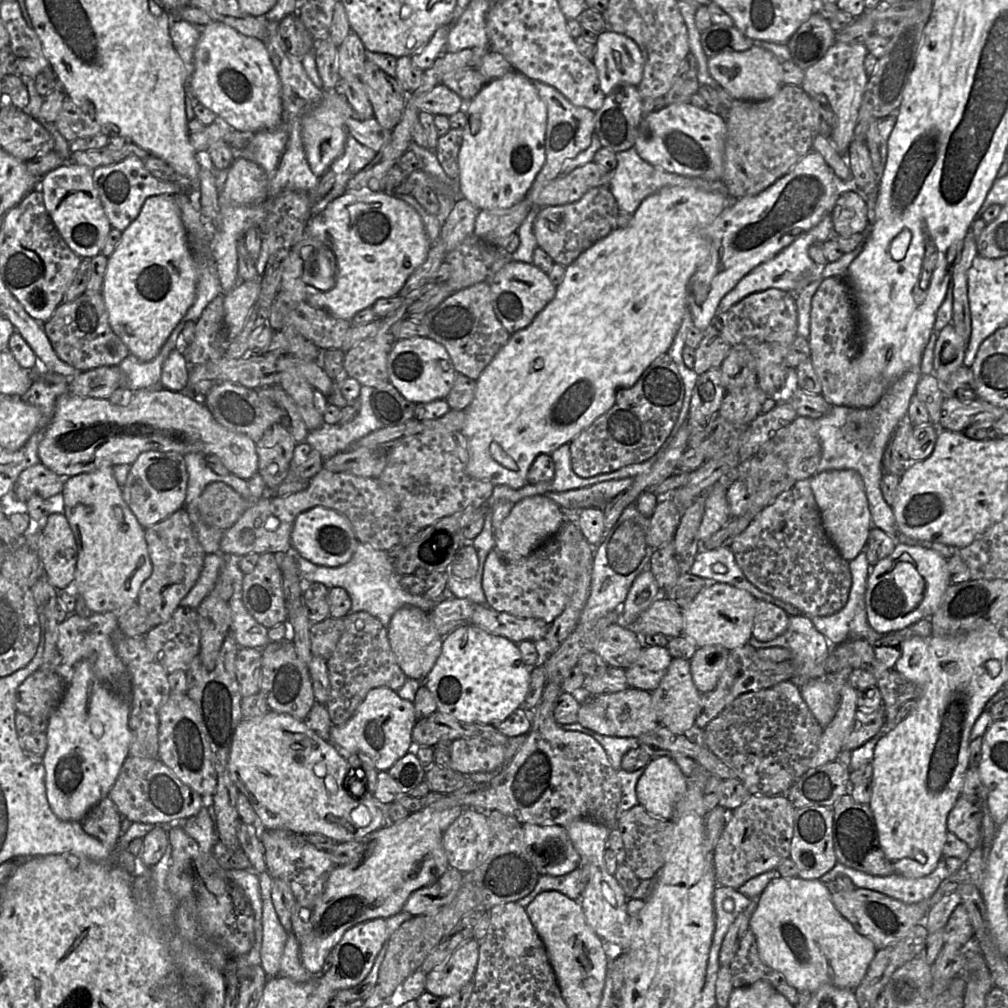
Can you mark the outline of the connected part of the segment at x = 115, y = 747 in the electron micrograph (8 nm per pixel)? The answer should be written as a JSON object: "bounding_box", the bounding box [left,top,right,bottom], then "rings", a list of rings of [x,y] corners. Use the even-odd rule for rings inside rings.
{"bounding_box":[43,661,130,822],"rings":[[[79,661],[65,695],[49,716],[47,749],[43,755],[46,798],[50,809],[62,821],[81,822],[114,785],[129,756],[130,703],[108,690],[95,675],[91,663]]]}

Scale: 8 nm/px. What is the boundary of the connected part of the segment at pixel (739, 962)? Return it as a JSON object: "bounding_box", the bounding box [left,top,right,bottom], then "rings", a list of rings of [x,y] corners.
{"bounding_box":[730,929,798,1006],"rings":[[[748,929],[743,936],[730,965],[730,971],[734,989],[751,985],[757,981],[767,981],[793,1006],[798,1002],[798,990],[788,983],[783,974],[761,960],[756,937],[751,929]]]}

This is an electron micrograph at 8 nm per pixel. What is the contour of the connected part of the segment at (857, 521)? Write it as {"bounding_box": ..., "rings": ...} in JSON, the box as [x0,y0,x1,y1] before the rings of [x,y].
{"bounding_box":[810,469,873,562],"rings":[[[852,469],[823,471],[810,478],[810,486],[826,535],[840,555],[850,562],[866,549],[869,533],[873,527],[861,475]]]}

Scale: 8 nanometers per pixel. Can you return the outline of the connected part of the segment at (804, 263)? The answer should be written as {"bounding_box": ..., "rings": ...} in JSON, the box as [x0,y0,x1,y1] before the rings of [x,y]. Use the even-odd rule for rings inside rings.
{"bounding_box":[718,215,870,339],"rings":[[[826,215],[815,227],[808,232],[800,235],[790,245],[785,247],[782,251],[776,254],[773,258],[760,264],[747,275],[745,275],[738,284],[730,290],[720,301],[718,312],[726,311],[734,304],[740,302],[746,296],[767,290],[769,288],[777,288],[791,293],[798,292],[796,295],[797,307],[797,333],[800,336],[808,339],[810,336],[810,317],[812,298],[818,287],[824,279],[831,276],[845,277],[851,262],[861,253],[865,244],[867,243],[867,235],[870,224],[867,225],[864,233],[864,239],[860,244],[850,253],[844,253],[840,259],[834,262],[828,262],[826,265],[819,265],[815,263],[809,256],[808,249],[814,242],[825,242],[833,235],[833,221],[832,215]]]}

